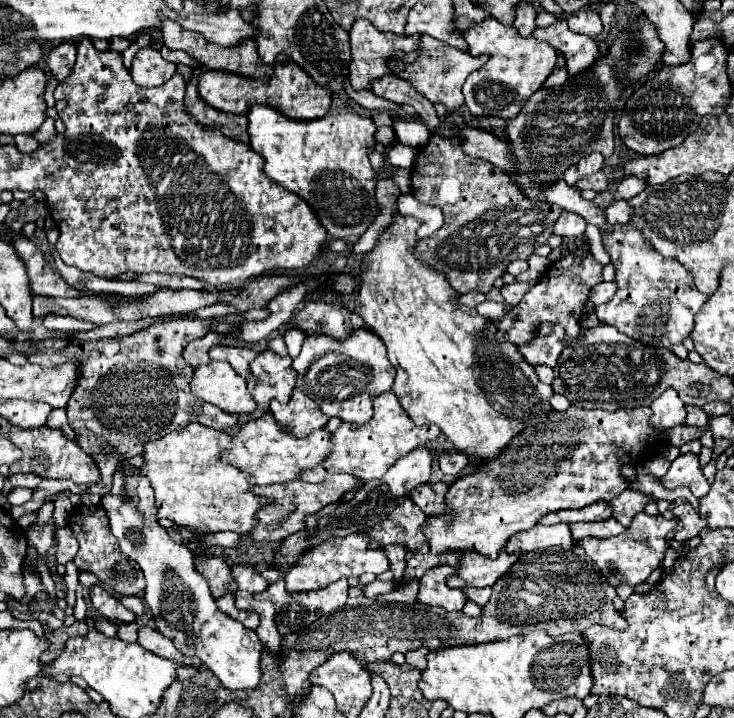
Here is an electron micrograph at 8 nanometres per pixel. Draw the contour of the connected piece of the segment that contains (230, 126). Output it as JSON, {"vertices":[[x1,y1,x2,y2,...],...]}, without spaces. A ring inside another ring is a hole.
{"vertices":[[207,107,207,119,221,125,221,133,233,141,249,143,249,131,247,131,247,117,245,115,227,115,221,111,215,111]]}

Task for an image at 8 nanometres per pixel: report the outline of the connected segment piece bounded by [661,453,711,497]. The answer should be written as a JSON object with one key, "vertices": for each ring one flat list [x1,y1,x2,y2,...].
{"vertices":[[685,453,679,455,665,477,661,477,661,483,667,489,677,489,677,487,689,487,693,491,695,497,703,497,705,493,709,493,711,485,703,475,703,469,699,465,699,455,695,453]]}

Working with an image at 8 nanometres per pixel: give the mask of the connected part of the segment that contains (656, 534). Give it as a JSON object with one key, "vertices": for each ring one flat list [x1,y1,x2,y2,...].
{"vertices":[[637,513,633,523,627,527,625,533,597,539,597,537,585,537,577,545,585,549,585,553,597,563,603,577,609,581,609,585,617,587,619,583,627,583,631,587,643,583,661,563,667,551,667,535,675,531,677,521,665,519,663,515,649,515,649,513]]}

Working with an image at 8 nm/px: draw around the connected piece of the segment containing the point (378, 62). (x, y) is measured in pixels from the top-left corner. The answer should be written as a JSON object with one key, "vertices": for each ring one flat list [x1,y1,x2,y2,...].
{"vertices":[[357,19,349,31,351,37,351,73,353,89,371,89,373,81,391,75,389,59,397,51,409,51,407,39,395,33,377,31,367,19]]}

